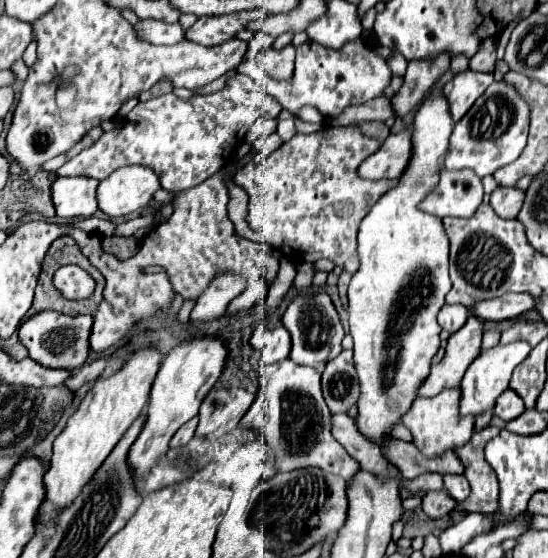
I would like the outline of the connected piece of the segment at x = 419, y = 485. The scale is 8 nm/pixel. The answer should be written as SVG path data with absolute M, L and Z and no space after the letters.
M425 473L425 475L419 475L417 479L413 481L405 481L403 479L403 485L411 491L411 493L417 493L417 491L441 491L443 489L443 479L439 473Z

